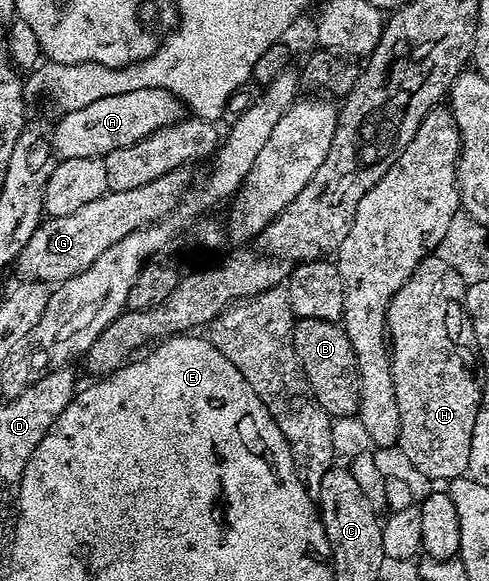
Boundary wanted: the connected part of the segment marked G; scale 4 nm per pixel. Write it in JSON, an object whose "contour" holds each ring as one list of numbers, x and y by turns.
{"contour":[[186,168,174,169,142,187,130,188,129,191,108,191,93,203,77,207,73,215,43,219,30,236,28,245,20,252,18,276,28,281,58,283,73,279,73,275,81,275,81,271,85,271,85,267,89,267,102,251,107,251,141,226,155,224,170,216,190,188,191,177,187,172]]}

